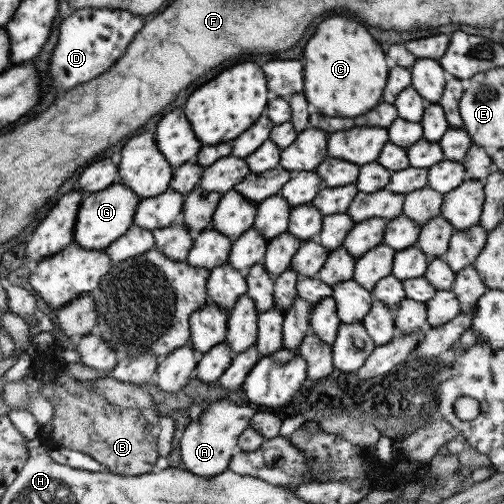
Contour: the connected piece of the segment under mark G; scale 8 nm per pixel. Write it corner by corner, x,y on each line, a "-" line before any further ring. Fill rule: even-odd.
119,181
103,190
85,194
75,216
73,242
77,242
85,250
104,250
111,242
125,234
125,231
131,226
139,202
139,198

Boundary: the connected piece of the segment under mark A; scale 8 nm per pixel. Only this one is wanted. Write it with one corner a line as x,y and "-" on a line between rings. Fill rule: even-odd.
223,399
211,402
197,420
191,420
185,426
181,434
179,456
183,468
199,478
211,478
215,474
221,474
227,468
231,456
238,450
239,433
249,426
249,420
256,412
257,408
248,404
236,405

